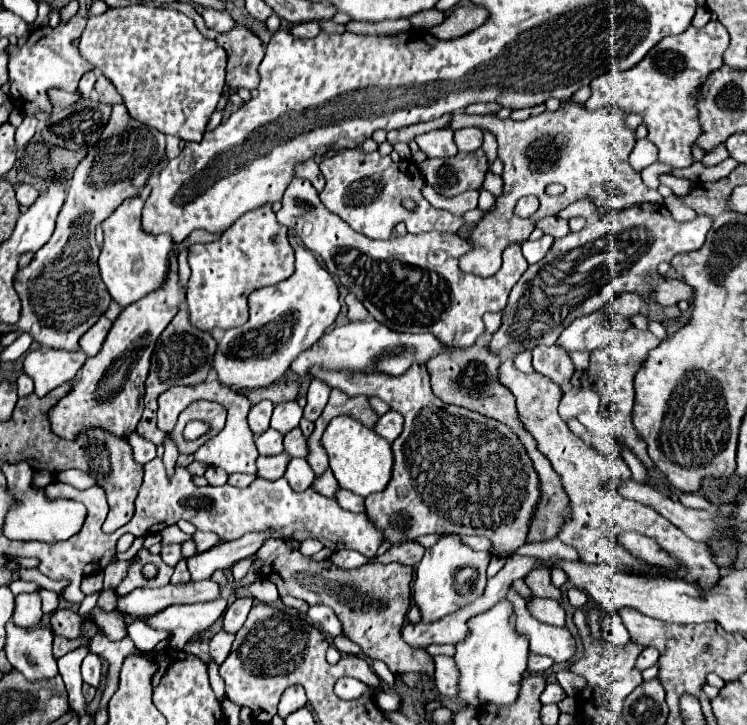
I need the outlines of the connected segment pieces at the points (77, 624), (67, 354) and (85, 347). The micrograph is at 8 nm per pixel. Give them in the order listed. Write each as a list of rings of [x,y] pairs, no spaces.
[[[57,610],[51,616],[51,628],[55,634],[65,636],[65,638],[79,638],[81,636],[81,626],[85,622],[86,615],[78,615],[71,610]]]
[[[33,350],[25,356],[25,374],[35,382],[35,394],[45,396],[53,388],[73,380],[87,356],[81,350]]]
[[[101,316],[101,318],[97,320],[97,324],[93,324],[93,326],[81,336],[81,340],[79,340],[81,350],[83,350],[87,356],[95,356],[95,354],[101,350],[101,344],[103,344],[109,328],[111,328],[111,320],[107,320],[105,316]]]

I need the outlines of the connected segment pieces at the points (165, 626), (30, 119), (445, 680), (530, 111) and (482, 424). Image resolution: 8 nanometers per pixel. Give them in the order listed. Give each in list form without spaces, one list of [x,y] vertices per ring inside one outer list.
[[[217,598],[205,604],[189,604],[189,606],[171,606],[155,616],[149,616],[149,624],[159,630],[173,632],[171,646],[173,650],[181,650],[193,636],[211,628],[219,616],[227,608],[225,598]]]
[[[25,116],[23,124],[17,128],[15,132],[15,140],[17,140],[17,146],[25,146],[33,134],[35,134],[35,128],[37,128],[37,118],[35,116]]]
[[[435,656],[435,684],[443,696],[457,694],[457,664],[449,656]]]
[[[541,104],[541,106],[533,106],[533,108],[523,108],[523,110],[513,110],[511,112],[511,118],[513,120],[527,120],[529,116],[537,116],[541,112],[545,112],[547,108]]]
[[[411,364],[401,376],[389,374],[363,374],[363,372],[337,372],[329,368],[313,368],[311,376],[327,382],[331,388],[339,388],[349,396],[379,396],[391,410],[405,416],[405,428],[401,436],[391,444],[395,464],[393,476],[383,492],[369,494],[365,498],[365,508],[369,520],[385,530],[387,542],[407,542],[423,534],[465,534],[465,536],[485,536],[493,542],[495,554],[509,556],[511,550],[525,544],[529,532],[529,520],[539,502],[539,478],[527,456],[521,440],[507,424],[499,420],[481,416],[477,412],[449,406],[439,400],[429,386],[427,364]]]

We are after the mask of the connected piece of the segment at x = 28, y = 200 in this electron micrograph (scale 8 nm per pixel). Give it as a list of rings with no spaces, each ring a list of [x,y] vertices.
[[[21,184],[21,186],[17,188],[17,202],[19,202],[21,206],[25,206],[25,208],[29,208],[29,206],[35,202],[37,196],[39,196],[39,192],[37,192],[33,186],[29,186],[29,184]]]

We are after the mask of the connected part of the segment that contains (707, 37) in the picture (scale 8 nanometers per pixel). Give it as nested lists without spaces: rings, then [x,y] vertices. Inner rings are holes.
[[[711,20],[703,28],[689,26],[679,36],[663,38],[641,64],[625,72],[605,72],[593,80],[593,94],[585,106],[595,110],[615,102],[625,114],[643,114],[643,122],[649,126],[647,140],[659,148],[659,162],[667,162],[673,168],[687,168],[693,164],[691,146],[697,140],[697,134],[701,134],[697,100],[701,98],[707,76],[723,66],[727,44],[729,34],[717,20]]]

